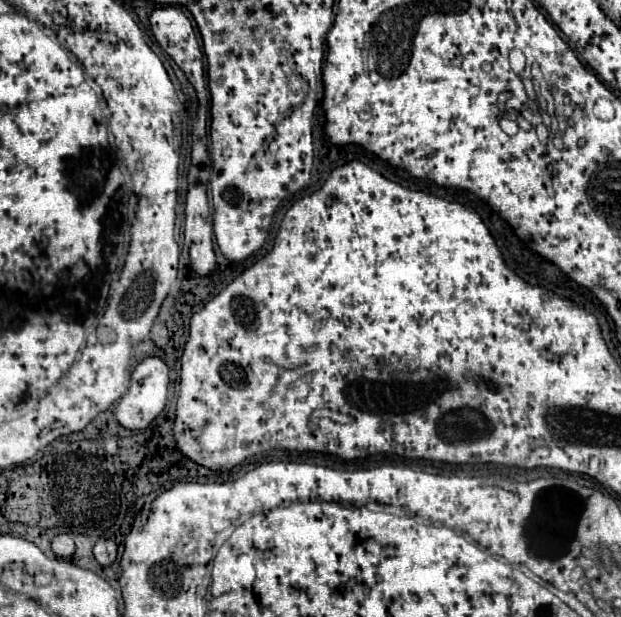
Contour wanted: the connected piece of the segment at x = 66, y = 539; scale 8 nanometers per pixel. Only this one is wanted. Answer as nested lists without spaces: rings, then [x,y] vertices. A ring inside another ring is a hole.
[[[57,535],[55,539],[53,539],[53,543],[51,543],[51,547],[53,547],[53,553],[59,557],[59,559],[69,559],[73,553],[75,553],[75,543],[73,543],[73,539],[69,537],[69,535]]]

